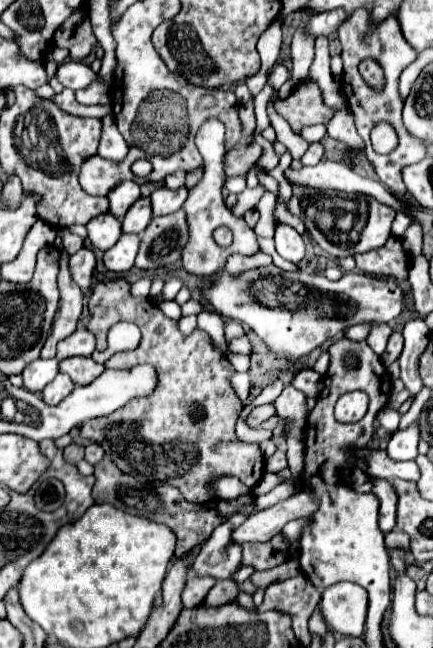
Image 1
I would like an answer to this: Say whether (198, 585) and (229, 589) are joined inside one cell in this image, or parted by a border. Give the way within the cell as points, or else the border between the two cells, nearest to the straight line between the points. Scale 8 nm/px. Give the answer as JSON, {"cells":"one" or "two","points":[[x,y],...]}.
{"cells":"two","points":[[201,605],[201,603],[205,600],[205,597],[208,595],[208,592],[214,587],[214,584],[216,584],[217,581]]}

